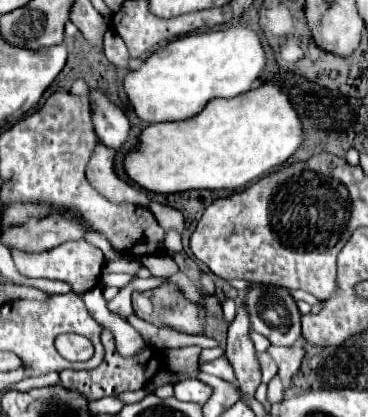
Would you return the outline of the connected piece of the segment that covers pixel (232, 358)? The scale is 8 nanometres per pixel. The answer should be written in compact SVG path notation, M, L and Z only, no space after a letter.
M238 306L238 314L228 328L228 348L226 358L234 368L238 388L242 390L246 400L252 400L256 388L260 386L260 366L256 362L256 350L248 338L248 314L244 306Z

